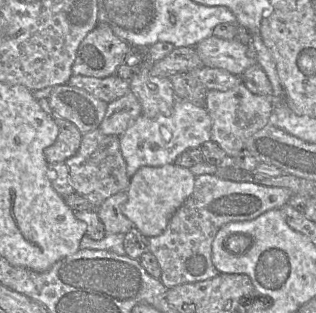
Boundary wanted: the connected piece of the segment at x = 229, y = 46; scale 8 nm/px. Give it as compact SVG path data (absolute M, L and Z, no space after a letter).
M211 35L197 43L194 47L204 67L224 69L236 76L241 76L246 69L256 64L255 58L249 51L248 46L236 39L227 40Z

